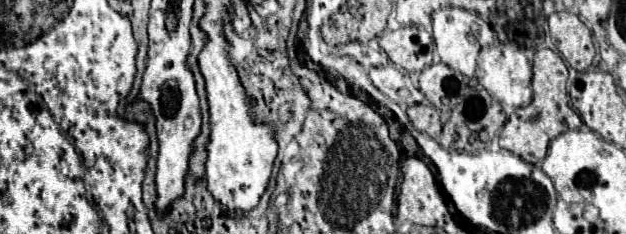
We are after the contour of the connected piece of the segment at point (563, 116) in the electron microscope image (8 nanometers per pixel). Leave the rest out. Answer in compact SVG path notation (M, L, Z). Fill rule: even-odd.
M539 49L533 59L533 99L529 105L515 109L509 121L503 125L499 135L499 145L519 155L527 163L539 163L547 153L547 145L551 139L561 135L563 131L571 131L573 127L581 127L581 117L569 107L567 95L567 67L561 57L551 49Z

